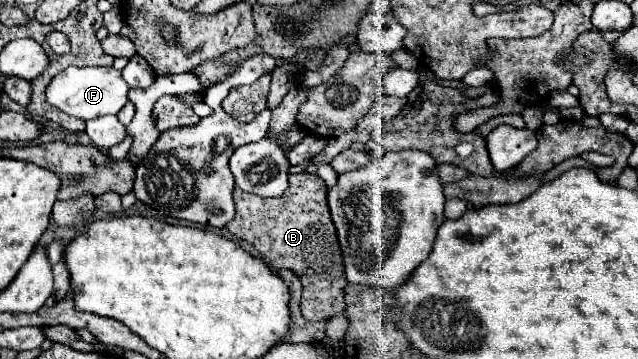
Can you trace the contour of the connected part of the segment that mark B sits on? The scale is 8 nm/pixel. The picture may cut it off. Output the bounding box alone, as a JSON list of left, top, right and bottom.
[226,172,348,322]

